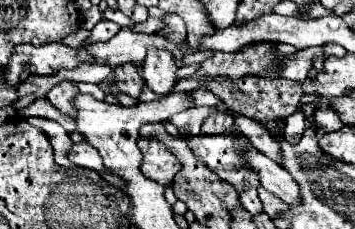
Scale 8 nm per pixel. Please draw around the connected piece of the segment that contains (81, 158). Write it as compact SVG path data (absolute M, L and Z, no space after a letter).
M73 143L71 151L69 151L69 159L71 163L75 163L77 167L85 167L85 169L93 169L93 171L103 171L103 163L101 163L101 155L97 155L95 147L89 147L89 143Z

